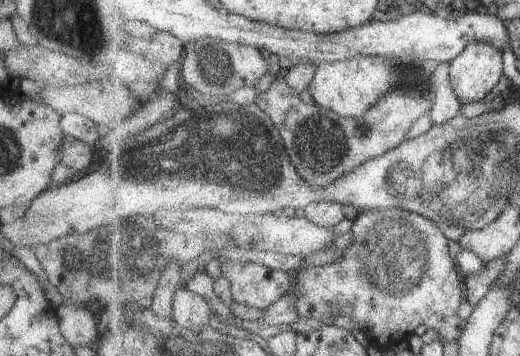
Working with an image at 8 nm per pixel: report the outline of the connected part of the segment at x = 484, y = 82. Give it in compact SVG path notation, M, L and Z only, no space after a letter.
M474 41L451 62L451 83L463 104L484 100L504 76L504 54L493 44Z

